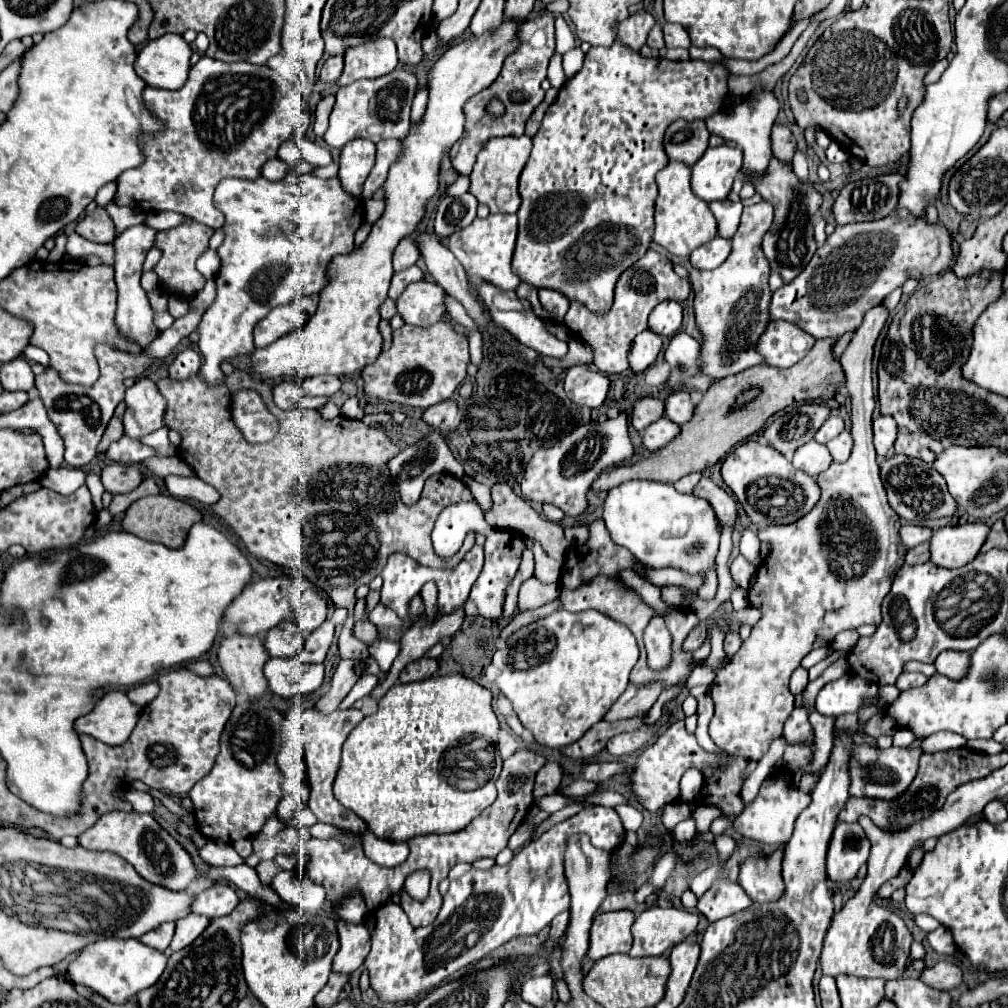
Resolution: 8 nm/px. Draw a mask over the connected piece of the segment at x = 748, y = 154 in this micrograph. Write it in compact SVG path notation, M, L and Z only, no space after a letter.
M756 92L758 98L752 102L744 102L740 104L740 108L736 108L736 112L732 112L732 116L724 116L724 112L717 112L708 116L705 122L708 124L708 130L712 134L722 136L724 140L732 140L736 142L743 152L743 164L741 173L743 174L743 187L740 192L740 198L750 198L756 192L756 177L765 174L770 160L772 160L772 142L770 142L770 130L774 126L774 120L778 116L780 104L774 98L772 92Z

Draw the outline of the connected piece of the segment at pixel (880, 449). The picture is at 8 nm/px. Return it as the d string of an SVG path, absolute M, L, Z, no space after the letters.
M878 416L874 420L874 446L880 456L884 456L896 440L896 422L892 416Z

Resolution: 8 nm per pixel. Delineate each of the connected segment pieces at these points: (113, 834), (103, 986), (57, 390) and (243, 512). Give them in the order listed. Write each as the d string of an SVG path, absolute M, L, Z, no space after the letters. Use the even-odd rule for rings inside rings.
M108 812L104 814L92 828L88 828L84 834L78 836L80 846L94 852L114 852L128 860L136 872L162 888L182 892L188 888L188 884L196 878L200 878L200 872L192 860L192 856L186 852L186 848L176 842L154 818L152 814L138 814L138 812Z
M102 938L86 948L82 948L76 958L68 964L68 976L74 984L88 986L92 992L104 996L112 1004L126 1004L136 998L140 990L152 986L166 968L166 956L160 950L154 950L142 944L138 938Z
M97 344L95 348L100 378L94 386L86 388L86 386L74 386L74 384L64 384L64 380L60 380L58 372L52 368L46 368L40 376L36 376L36 388L40 392L40 398L46 406L46 412L50 416L50 420L56 424L60 436L64 438L64 460L74 466L86 466L90 460L96 458L96 446L114 414L114 408L124 400L124 378L136 378L140 376L150 364L152 360L148 360L148 356L144 354L126 354L120 350L114 350L110 346Z
M236 370L226 378L226 384L222 386L208 386L200 380L200 376L194 376L190 380L174 382L174 380L160 380L158 382L160 394L166 398L166 414L164 422L170 430L176 430L182 436L182 444L178 446L178 456L188 462L194 470L194 474L218 490L220 500L212 504L210 508L228 522L228 526L242 538L246 548L262 560L270 560L274 564L292 568L300 572L304 578L314 582L318 588L322 588L336 608L346 608L348 618L340 630L338 638L338 650L340 658L356 658L362 660L368 656L368 646L354 636L354 590L362 584L368 584L372 578L376 578L386 558L392 552L404 552L406 556L416 560L422 566L428 568L454 568L464 554L475 545L475 533L469 532L464 546L460 552L452 558L438 558L432 550L431 532L432 526L438 514L458 502L474 500L466 484L454 476L448 474L436 474L426 480L426 486L422 490L422 496L416 504L404 506L400 504L396 486L392 484L392 478L388 476L386 460L390 460L398 448L392 444L392 440L378 428L366 426L362 420L350 420L346 416L338 416L334 420L324 420L318 410L280 410L272 400L272 386L268 380L260 380L250 376L248 372ZM240 388L252 388L258 390L266 406L276 414L280 422L280 432L272 442L266 444L250 444L244 440L242 432L234 428L234 422L230 418L230 396ZM330 482L342 482L340 490L330 490ZM314 548L330 548L334 556L326 556L320 560L320 566L314 566Z

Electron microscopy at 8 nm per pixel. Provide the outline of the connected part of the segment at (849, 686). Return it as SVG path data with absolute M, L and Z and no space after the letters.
M854 672L844 674L842 678L828 682L816 698L816 710L824 716L842 716L856 712L862 700L872 700L880 712L884 712L886 702L878 698L878 686L856 676Z

